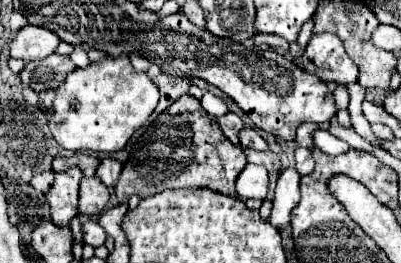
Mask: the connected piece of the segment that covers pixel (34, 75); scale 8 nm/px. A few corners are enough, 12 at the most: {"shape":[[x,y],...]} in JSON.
{"shape":[[68,56],[28,62],[20,78],[34,92],[58,90],[74,70]]}

